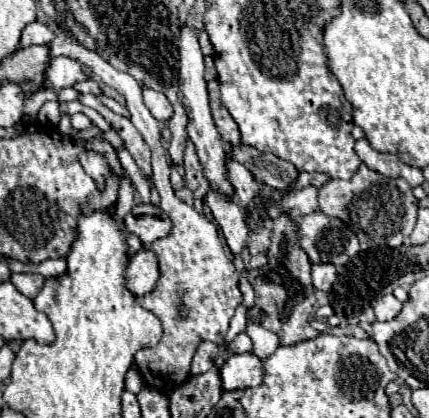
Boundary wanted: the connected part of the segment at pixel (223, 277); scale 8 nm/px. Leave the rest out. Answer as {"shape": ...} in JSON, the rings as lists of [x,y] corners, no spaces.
{"shape":[[[59,25],[59,31],[49,43],[51,55],[69,55],[71,59],[79,59],[81,63],[89,65],[105,85],[111,85],[115,91],[119,91],[125,101],[127,109],[131,113],[131,123],[135,129],[143,135],[145,143],[151,147],[153,153],[153,185],[157,187],[161,195],[161,209],[165,209],[173,217],[173,233],[169,237],[163,237],[161,241],[153,241],[151,249],[159,257],[159,281],[157,287],[139,297],[141,307],[155,313],[163,323],[163,337],[155,347],[139,349],[135,355],[135,365],[145,381],[145,385],[161,389],[161,391],[173,391],[181,381],[189,379],[189,367],[195,353],[195,347],[201,341],[213,341],[221,345],[225,341],[225,333],[229,329],[229,321],[235,313],[235,307],[243,301],[239,291],[239,271],[223,251],[219,233],[211,221],[207,221],[203,215],[199,215],[193,207],[185,205],[173,195],[173,187],[169,183],[169,159],[165,149],[159,143],[159,121],[149,113],[149,109],[143,103],[141,87],[139,83],[123,71],[117,71],[111,67],[105,59],[99,57],[99,53],[85,49],[79,45],[73,35],[65,31]]]}

